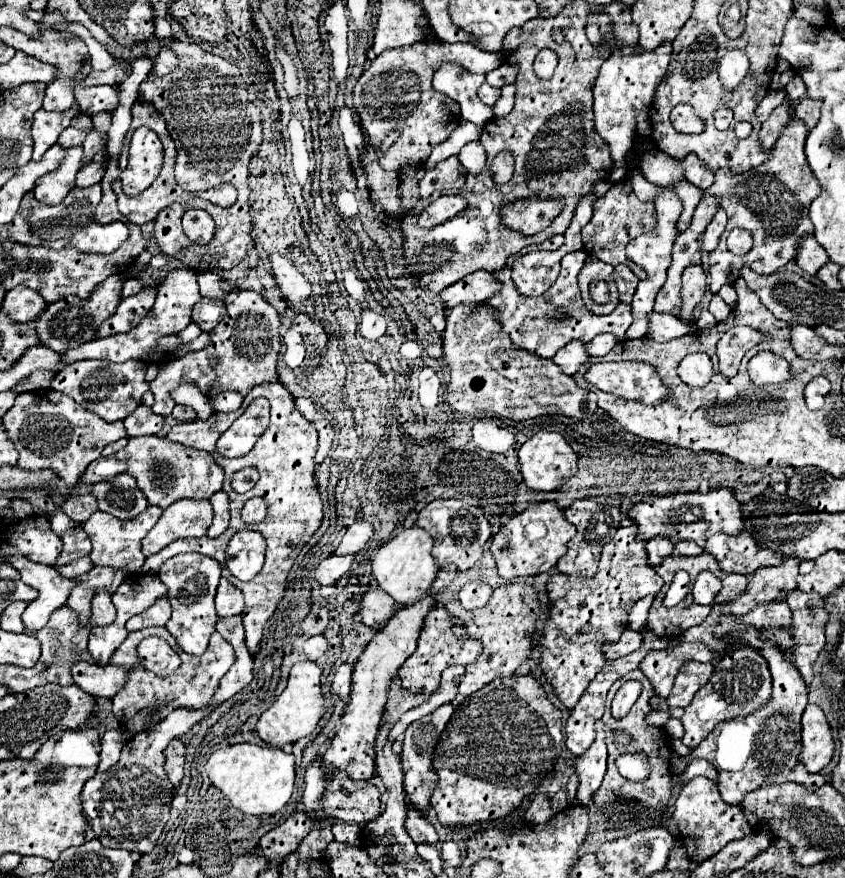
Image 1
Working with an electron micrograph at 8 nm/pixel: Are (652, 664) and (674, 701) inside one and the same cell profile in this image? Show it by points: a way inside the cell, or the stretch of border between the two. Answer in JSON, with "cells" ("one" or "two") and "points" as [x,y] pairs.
{"cells":"two","points":[[666,698],[671,694],[672,684],[674,684],[681,667],[685,663],[695,661],[713,663]]}

